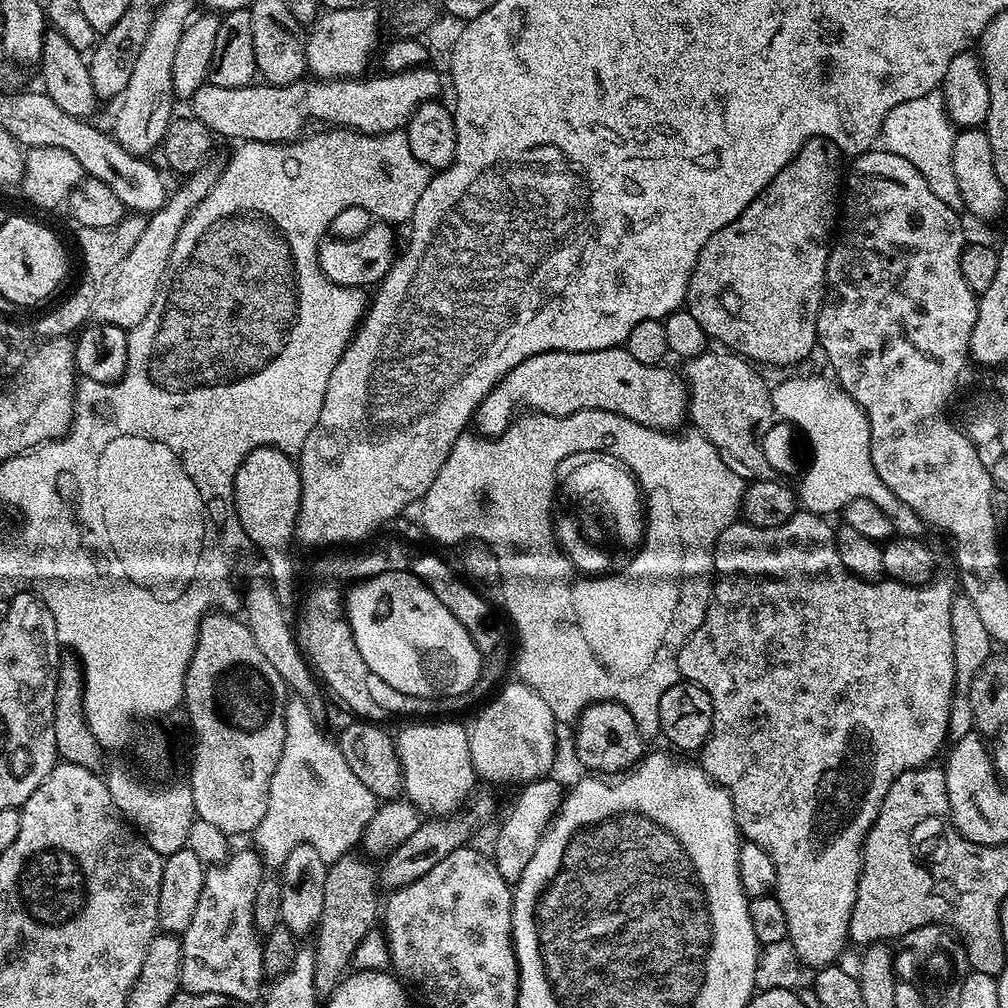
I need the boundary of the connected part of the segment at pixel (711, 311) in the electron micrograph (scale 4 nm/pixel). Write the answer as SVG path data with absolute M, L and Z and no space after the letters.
M827 138L808 140L802 146L802 150L798 150L795 158L774 178L774 182L770 182L770 186L766 186L764 192L758 194L754 198L754 202L750 202L750 206L746 206L746 210L742 210L742 214L738 218L734 218L734 222L722 226L722 230L715 232L706 242L706 246L702 246L702 254L698 254L698 262L690 274L686 311L694 314L694 319L698 321L698 326L702 326L702 330L708 335L709 341L716 343L717 340L720 343L717 345L727 346L731 351L755 362L757 365L773 364L776 368L784 368L787 364L796 364L799 360L806 359L811 354L812 348L814 352L818 344L815 315L824 302L830 233L838 224L838 201L842 196L842 164L840 168L840 160L842 161L842 153L832 140Z

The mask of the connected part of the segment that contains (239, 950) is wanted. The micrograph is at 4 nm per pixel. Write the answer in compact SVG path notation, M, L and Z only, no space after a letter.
M254 850L233 851L223 864L205 871L202 898L198 898L194 919L179 937L180 987L184 992L193 992L196 996L225 996L244 1004L261 999L266 977L262 966L262 936L254 924L254 900L265 876L266 869Z

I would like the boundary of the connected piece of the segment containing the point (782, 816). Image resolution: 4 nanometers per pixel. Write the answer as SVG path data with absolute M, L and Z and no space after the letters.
M798 510L790 519L782 526L774 526L773 528L759 528L747 522L737 522L726 526L726 530L722 530L722 534L716 539L716 550L712 553L714 558L715 580L712 585L712 597L708 603L708 609L704 615L702 626L698 626L698 630L694 630L694 634L690 634L690 638L682 646L682 650L678 654L678 670L681 677L685 681L702 686L702 690L706 690L706 694L710 698L710 706L712 707L712 729L708 735L708 741L698 753L698 763L703 768L704 773L709 776L716 784L721 784L730 794L732 805L734 806L734 814L736 815L736 825L740 828L741 837L747 843L757 844L762 846L762 850L766 850L766 854L770 854L770 862L774 862L774 870L776 871L776 887L774 895L776 901L782 906L782 911L786 914L786 926L788 927L788 943L791 944L793 950L796 951L796 957L800 959L801 964L812 970L819 970L828 967L830 964L835 964L839 961L840 955L846 951L846 945L849 943L848 927L850 926L850 914L854 910L854 902L856 901L856 891L858 890L858 882L860 881L860 861L864 854L864 839L870 830L872 823L878 818L878 810L882 806L882 802L886 798L886 790L890 790L890 786L894 782L894 778L898 778L898 774L909 772L912 768L922 768L933 763L932 760L936 756L936 751L943 746L944 740L949 739L948 723L950 722L950 706L952 705L952 697L958 691L956 685L956 664L958 658L954 654L954 634L950 634L950 606L954 589L948 580L940 580L941 578L933 578L928 584L899 584L896 580L881 578L875 582L870 580L859 580L850 570L846 570L846 566L842 566L842 558L838 558L836 553L836 534L833 525L828 525L823 515L807 510Z

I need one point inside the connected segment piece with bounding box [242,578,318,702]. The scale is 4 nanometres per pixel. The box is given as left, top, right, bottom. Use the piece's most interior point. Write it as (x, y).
(278, 644)

